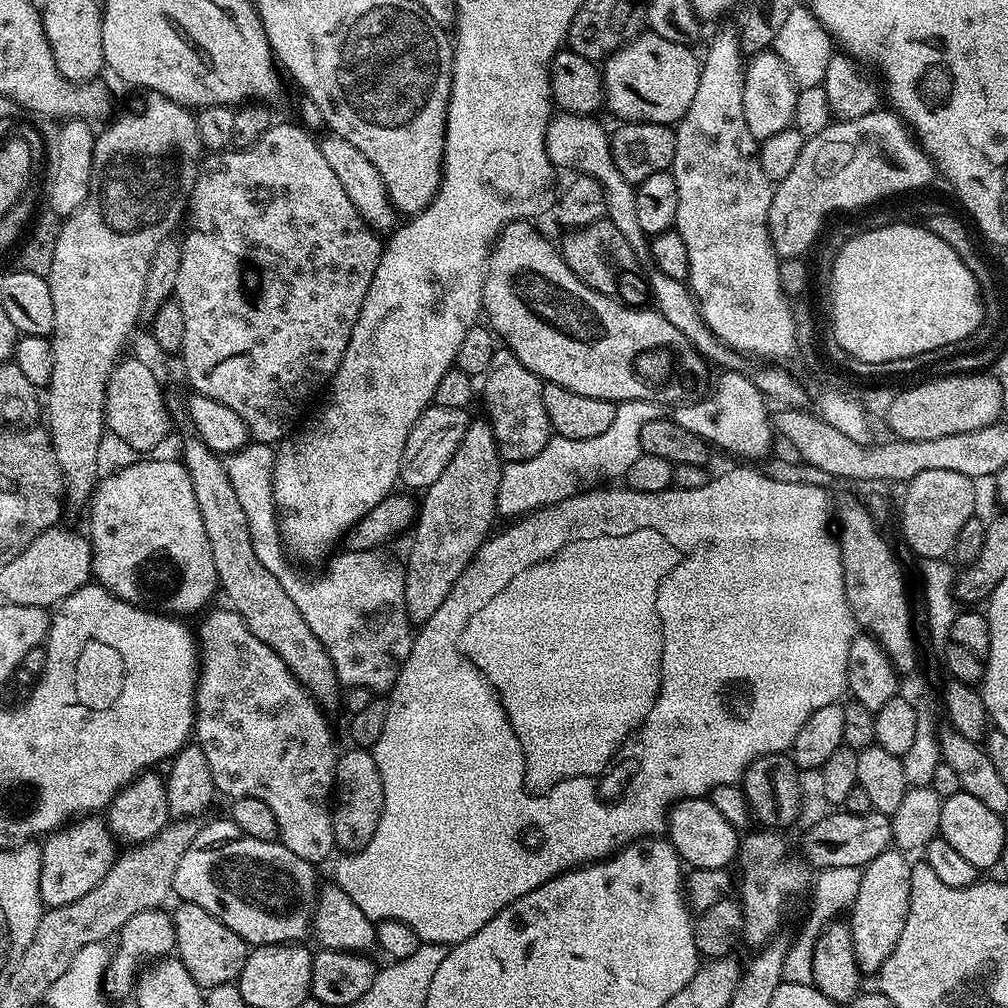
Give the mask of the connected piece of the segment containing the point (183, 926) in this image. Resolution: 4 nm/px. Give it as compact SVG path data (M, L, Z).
M183 902L177 905L177 908L171 909L176 935L174 952L182 966L190 970L190 978L194 978L194 982L201 990L239 981L242 966L246 966L250 945L238 934L234 934L230 926L218 922L214 914L202 910L202 906Z

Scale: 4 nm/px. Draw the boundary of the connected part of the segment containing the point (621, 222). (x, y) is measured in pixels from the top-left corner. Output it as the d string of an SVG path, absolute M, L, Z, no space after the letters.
M556 114L548 124L544 148L557 169L573 168L573 173L593 176L599 181L606 194L607 219L612 220L614 226L618 226L618 230L627 234L636 257L641 262L647 261L650 256L650 240L638 226L636 190L633 184L626 182L626 178L622 178L622 174L618 174L618 166L614 166L609 129L604 129L592 116Z

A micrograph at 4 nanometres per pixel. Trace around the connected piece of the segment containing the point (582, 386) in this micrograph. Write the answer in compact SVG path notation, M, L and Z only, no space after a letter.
M513 222L506 225L503 232L496 239L495 244L492 245L492 253L488 256L488 273L484 279L484 306L482 312L486 320L488 316L489 321L487 320L487 323L502 341L503 347L510 349L518 358L518 362L522 362L522 366L526 366L526 370L530 370L541 380L549 384L566 386L566 390L574 390L574 394L586 394L586 398L602 398L613 402L650 400L657 406L663 406L663 404L679 406L691 401L697 395L695 372L696 367L702 364L702 357L692 347L691 342L686 338L686 334L682 334L682 330L670 326L670 322L666 322L666 318L662 318L662 314L651 307L629 306L617 297L607 296L590 286L586 286L586 282L579 280L574 274L574 270L570 270L561 249L557 245L555 248L542 233L535 232L530 225L531 223L528 222Z

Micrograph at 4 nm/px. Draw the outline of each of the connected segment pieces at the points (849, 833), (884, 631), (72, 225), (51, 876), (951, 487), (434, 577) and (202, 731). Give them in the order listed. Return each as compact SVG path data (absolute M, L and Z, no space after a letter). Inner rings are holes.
M836 810L812 825L805 838L802 854L809 867L824 871L835 867L854 866L861 868L887 851L892 844L891 817L881 812L867 812L864 815L854 815L847 810Z
M848 500L840 508L838 539L844 566L846 598L853 621L860 624L867 635L875 638L886 650L897 673L912 674L917 670L920 652L916 649L916 632L912 629L912 604L904 585L904 572L896 561L896 552L880 533L881 525L859 500Z
M145 91L141 100L136 100L125 112L120 112L104 129L96 132L94 142L94 158L92 159L92 173L90 174L90 190L88 197L82 202L77 212L72 213L61 223L58 234L58 246L54 246L54 266L50 266L50 274L46 277L50 286L50 299L54 302L54 326L52 327L51 342L54 350L54 374L50 378L46 389L46 430L52 439L54 454L57 455L58 466L64 475L63 503L67 511L76 512L80 507L91 501L92 493L96 490L100 472L100 443L106 437L106 425L104 423L104 392L108 388L108 376L121 359L120 351L128 340L128 335L136 328L136 322L142 318L144 308L144 295L146 294L146 274L150 271L150 258L154 258L154 250L162 241L169 239L176 228L176 223L185 219L188 211L188 201L192 199L192 191L198 177L202 172L202 160L200 155L206 152L205 146L200 141L198 126L193 109L174 102L157 92Z
M89 814L79 822L69 823L67 826L51 833L43 841L40 849L40 903L48 908L66 906L70 902L78 902L82 894L90 894L102 878L110 870L110 866L115 862L118 855L118 844L114 839L107 823L99 815Z
M922 470L913 480L907 481L904 501L900 504L900 532L909 548L922 560L945 559L954 551L958 534L962 526L973 519L976 508L977 485L966 474L957 474L955 470Z
M484 418L473 419L466 434L462 434L462 442L458 442L458 450L454 450L454 458L438 474L438 482L423 489L424 501L421 504L419 501L414 516L412 542L408 560L404 562L404 598L411 623L422 626L434 616L454 582L489 539L492 520L497 519L496 499L503 469L491 423Z
M231 607L216 608L201 622L200 632L198 628L198 675L196 678L194 740L195 743L199 744L202 754L206 754L206 762L210 762L210 774L216 783L217 793L224 795L225 792L228 798L245 796L246 798L259 798L260 801L266 802L266 806L270 806L270 811L274 813L274 818L278 818L279 843L284 844L290 850L294 850L294 854L298 854L298 858L310 862L313 866L320 866L320 863L336 848L334 826L332 825L332 805L334 803L338 747L336 748L335 742L332 741L332 728L328 725L328 720L324 716L327 716L325 709L317 704L316 697L304 691L304 688L298 682L298 678L294 678L294 674L290 674L286 662L282 662L282 658L278 658L278 654L274 654L270 650L270 646L266 646L266 642L258 642L258 638L254 638L254 634L250 634L246 622L242 622L240 615L232 611Z

